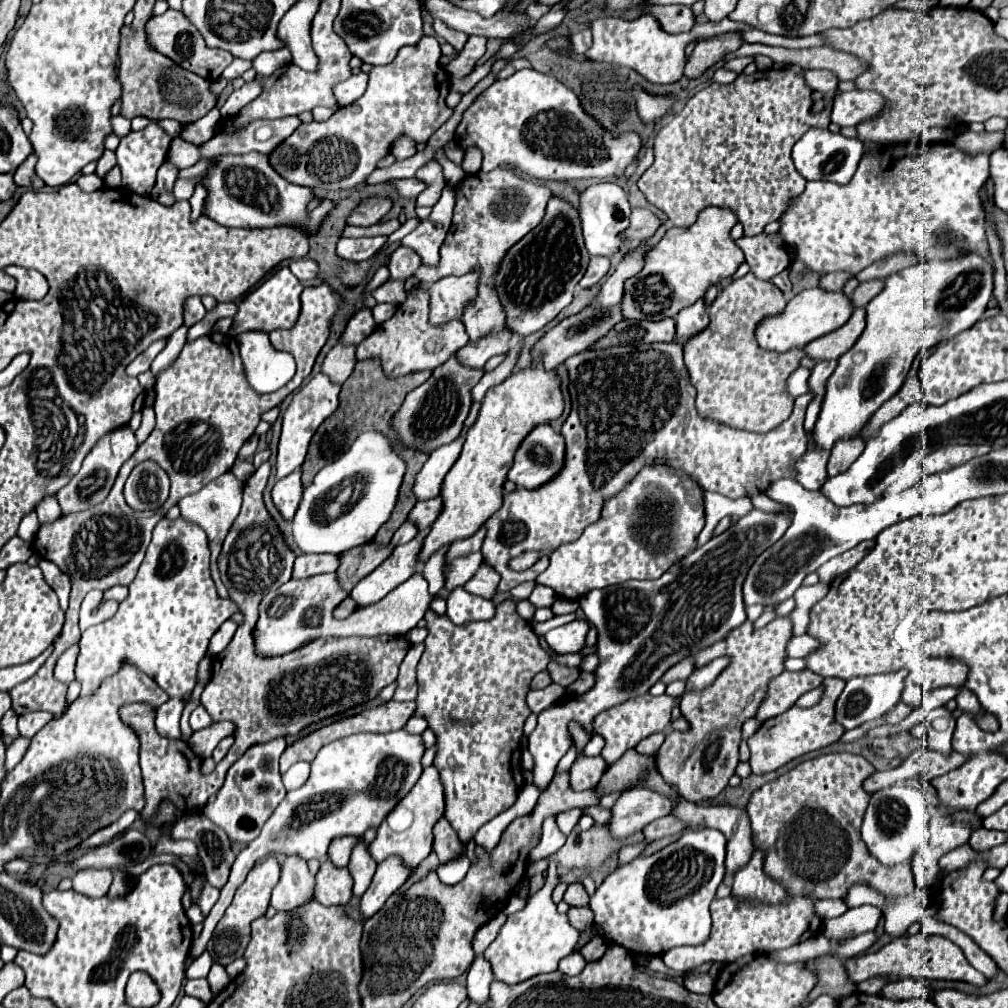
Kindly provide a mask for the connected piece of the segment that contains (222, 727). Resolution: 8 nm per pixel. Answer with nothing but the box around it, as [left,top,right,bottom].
[189,723,233,759]

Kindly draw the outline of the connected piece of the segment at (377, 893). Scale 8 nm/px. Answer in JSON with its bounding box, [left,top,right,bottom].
[359,857,411,919]

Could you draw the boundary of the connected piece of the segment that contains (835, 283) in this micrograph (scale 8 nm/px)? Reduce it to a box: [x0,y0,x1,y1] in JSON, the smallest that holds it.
[819,271,849,291]

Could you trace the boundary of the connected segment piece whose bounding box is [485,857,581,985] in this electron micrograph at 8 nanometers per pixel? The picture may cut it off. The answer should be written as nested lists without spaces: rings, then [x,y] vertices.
[[[547,857],[547,859],[549,859],[549,867],[544,887],[527,899],[527,905],[521,911],[507,917],[497,939],[485,949],[485,957],[491,961],[495,979],[505,981],[509,985],[531,979],[539,973],[555,971],[559,959],[573,953],[581,939],[581,931],[571,927],[567,915],[561,915],[557,911],[557,905],[553,903],[551,897],[554,888],[559,884],[559,876],[555,859],[553,857]]]

